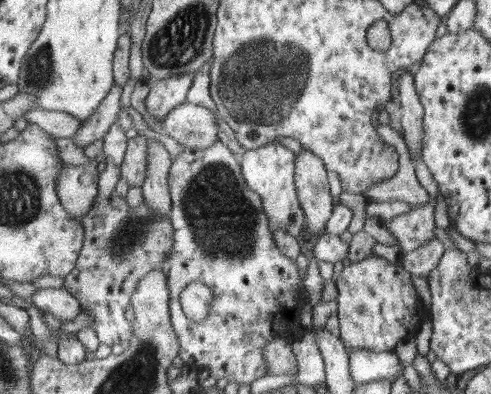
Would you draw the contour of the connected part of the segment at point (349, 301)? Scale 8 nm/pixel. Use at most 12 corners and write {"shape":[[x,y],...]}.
{"shape":[[368,256],[343,267],[340,338],[387,352],[423,316],[402,263]]}

